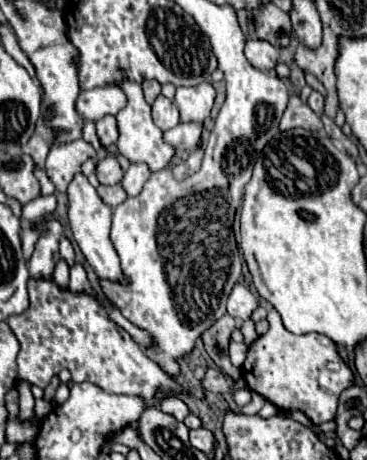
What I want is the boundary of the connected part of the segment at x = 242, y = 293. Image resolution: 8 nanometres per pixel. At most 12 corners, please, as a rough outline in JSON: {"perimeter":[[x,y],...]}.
{"perimeter":[[235,285],[227,313],[235,319],[249,319],[257,309],[257,297]]}

